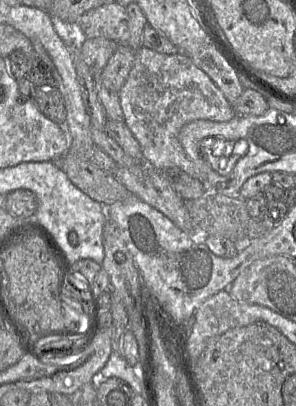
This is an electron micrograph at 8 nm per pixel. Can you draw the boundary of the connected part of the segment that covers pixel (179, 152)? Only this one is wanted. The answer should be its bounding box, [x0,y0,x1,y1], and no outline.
[119,46,236,182]

